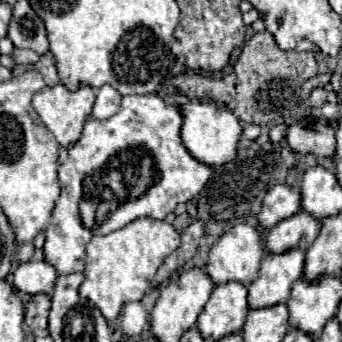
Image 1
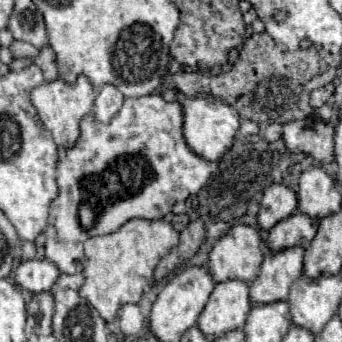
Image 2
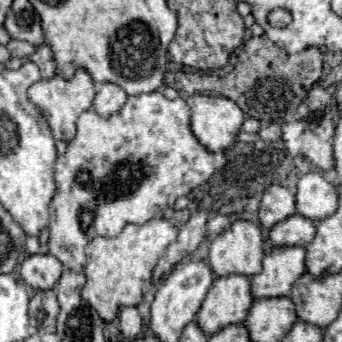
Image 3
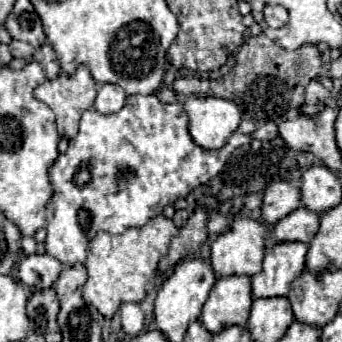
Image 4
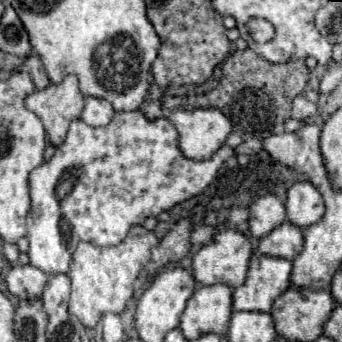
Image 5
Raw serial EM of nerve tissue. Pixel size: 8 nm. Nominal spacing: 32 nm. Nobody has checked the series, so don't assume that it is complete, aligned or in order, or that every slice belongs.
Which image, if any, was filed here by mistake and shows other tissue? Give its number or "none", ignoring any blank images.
none

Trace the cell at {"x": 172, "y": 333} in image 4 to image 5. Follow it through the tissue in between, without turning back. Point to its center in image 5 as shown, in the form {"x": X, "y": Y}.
{"x": 160, "y": 309}

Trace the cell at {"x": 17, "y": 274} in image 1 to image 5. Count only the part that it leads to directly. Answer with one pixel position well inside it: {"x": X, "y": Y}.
{"x": 24, "y": 282}

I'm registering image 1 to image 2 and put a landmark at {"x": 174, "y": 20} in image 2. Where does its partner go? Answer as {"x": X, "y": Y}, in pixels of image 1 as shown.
{"x": 175, "y": 22}

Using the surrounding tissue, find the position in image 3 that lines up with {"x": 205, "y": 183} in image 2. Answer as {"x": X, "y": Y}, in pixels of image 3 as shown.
{"x": 209, "y": 178}

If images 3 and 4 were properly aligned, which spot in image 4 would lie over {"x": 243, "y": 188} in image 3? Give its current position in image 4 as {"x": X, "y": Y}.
{"x": 241, "y": 190}

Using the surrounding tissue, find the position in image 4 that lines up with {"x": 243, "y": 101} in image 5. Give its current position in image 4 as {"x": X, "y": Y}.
{"x": 256, "y": 88}

